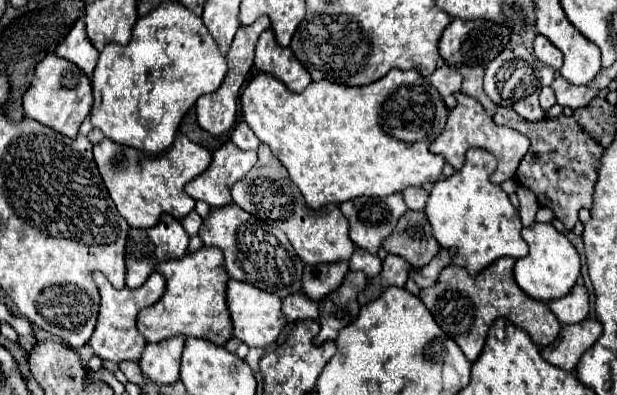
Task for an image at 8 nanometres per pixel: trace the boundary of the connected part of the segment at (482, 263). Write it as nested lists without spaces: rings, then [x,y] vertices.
[[[470,148],[466,154],[466,164],[462,170],[458,170],[454,176],[438,180],[430,192],[428,204],[426,204],[426,214],[434,232],[434,238],[438,240],[438,244],[442,248],[454,248],[456,256],[452,258],[452,262],[456,266],[466,268],[470,274],[480,274],[486,266],[490,266],[494,260],[502,258],[502,256],[510,256],[510,258],[522,258],[528,254],[528,246],[520,236],[522,224],[520,224],[520,216],[518,210],[512,206],[508,194],[498,186],[490,182],[492,172],[496,170],[498,160],[482,148]]]

